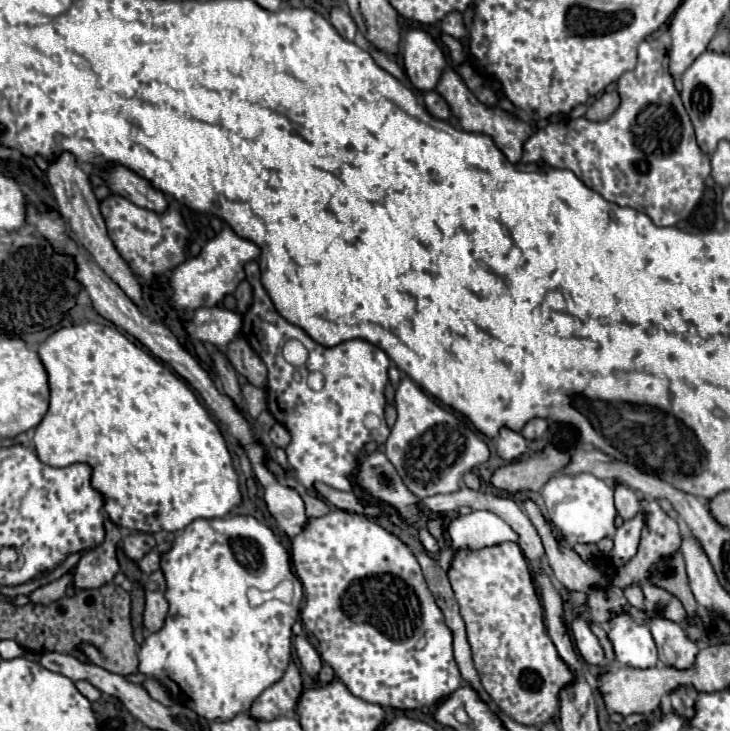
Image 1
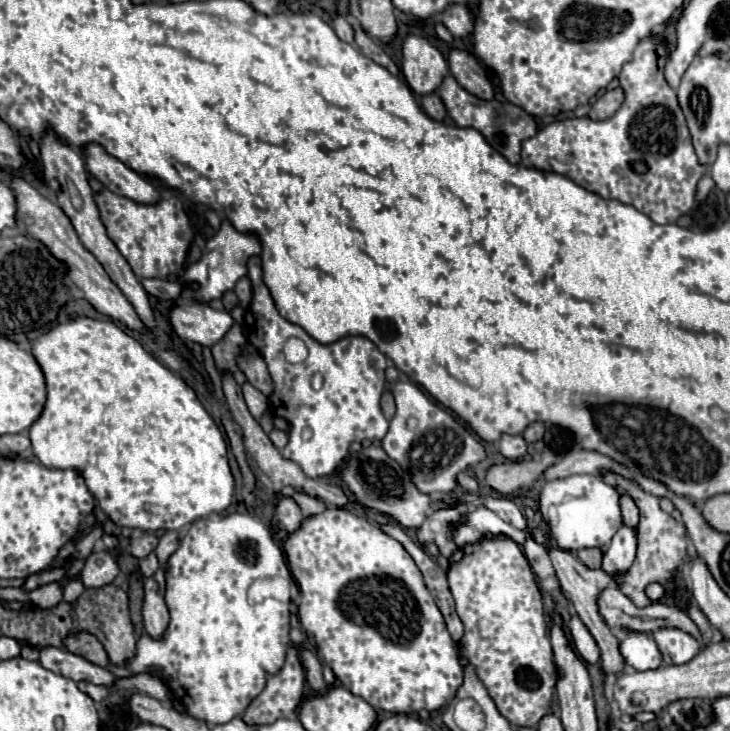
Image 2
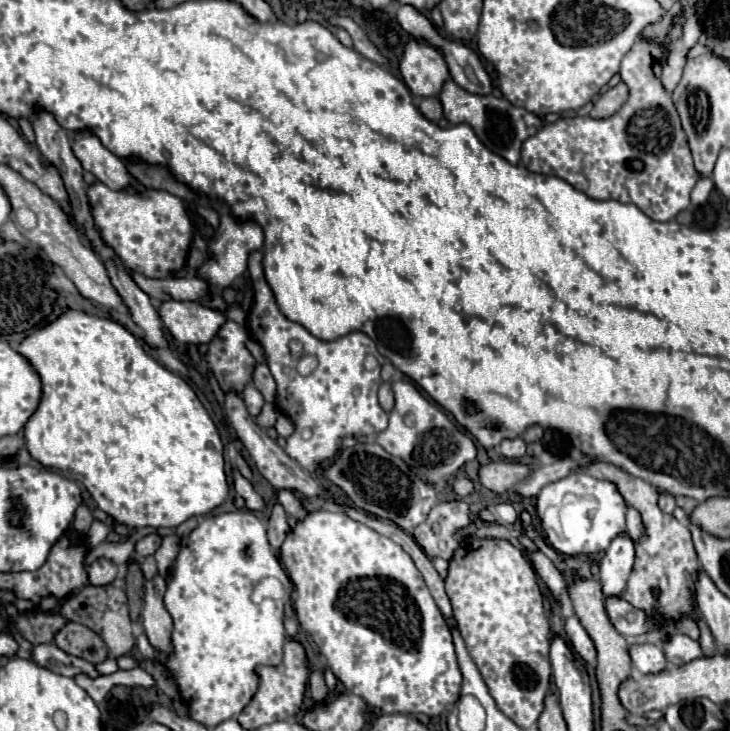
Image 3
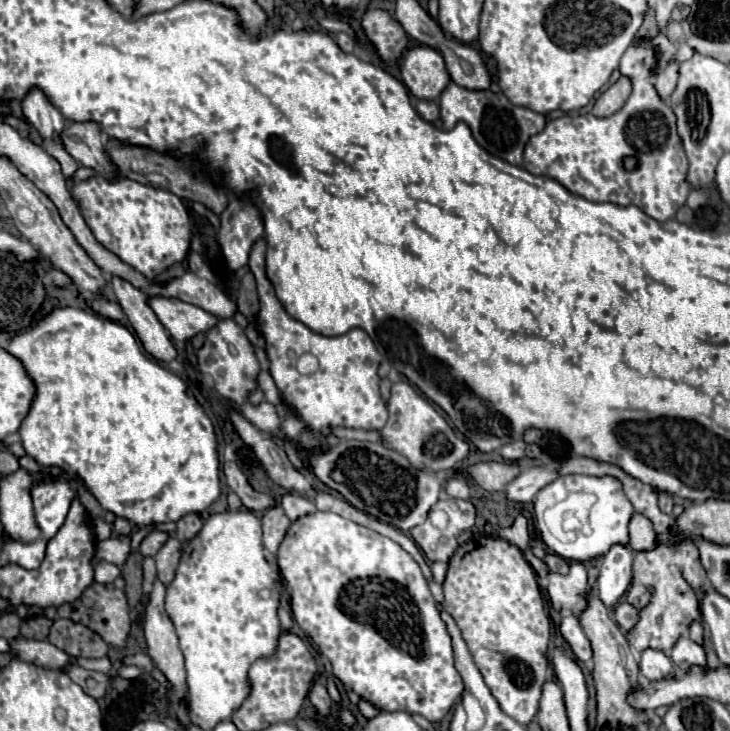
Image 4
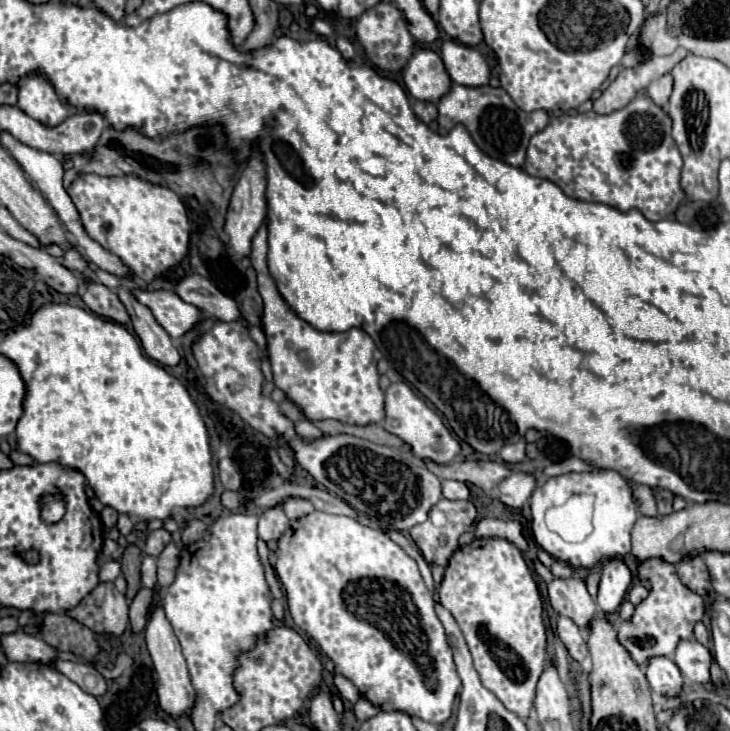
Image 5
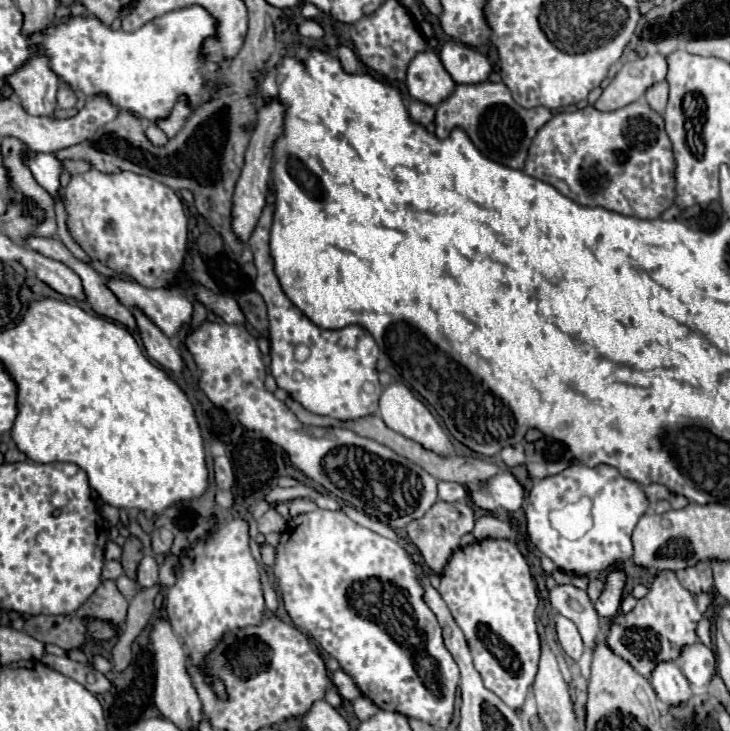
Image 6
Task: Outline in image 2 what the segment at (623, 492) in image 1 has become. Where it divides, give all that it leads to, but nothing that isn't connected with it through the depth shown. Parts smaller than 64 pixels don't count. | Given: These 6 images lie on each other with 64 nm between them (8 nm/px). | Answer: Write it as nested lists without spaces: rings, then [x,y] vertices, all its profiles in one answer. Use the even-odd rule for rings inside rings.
[[[622,496],[620,498],[620,508],[622,508],[622,516],[624,516],[624,524],[630,528],[638,526],[638,508],[634,504],[634,500],[630,496]]]

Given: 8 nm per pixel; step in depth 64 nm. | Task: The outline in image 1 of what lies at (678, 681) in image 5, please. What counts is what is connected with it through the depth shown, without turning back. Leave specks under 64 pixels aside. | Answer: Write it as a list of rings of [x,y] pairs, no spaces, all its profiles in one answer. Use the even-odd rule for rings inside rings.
[[[628,614],[614,616],[608,622],[608,636],[614,644],[616,660],[632,668],[652,668],[658,664],[658,652],[648,626]]]

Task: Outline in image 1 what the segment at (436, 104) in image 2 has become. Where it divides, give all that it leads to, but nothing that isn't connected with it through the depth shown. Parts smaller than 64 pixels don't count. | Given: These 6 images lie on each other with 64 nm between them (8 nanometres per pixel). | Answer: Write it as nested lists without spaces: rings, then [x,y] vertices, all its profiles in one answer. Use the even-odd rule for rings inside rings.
[[[426,92],[424,94],[424,106],[438,120],[448,120],[448,116],[450,116],[450,108],[438,92]]]

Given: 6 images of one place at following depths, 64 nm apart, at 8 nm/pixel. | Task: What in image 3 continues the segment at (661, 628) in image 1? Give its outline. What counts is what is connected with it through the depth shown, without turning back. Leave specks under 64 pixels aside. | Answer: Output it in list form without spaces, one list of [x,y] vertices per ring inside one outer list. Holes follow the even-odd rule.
[[[676,632],[670,640],[664,642],[664,652],[666,652],[668,662],[674,666],[682,666],[682,664],[692,662],[694,658],[702,658],[700,644],[680,632]]]

